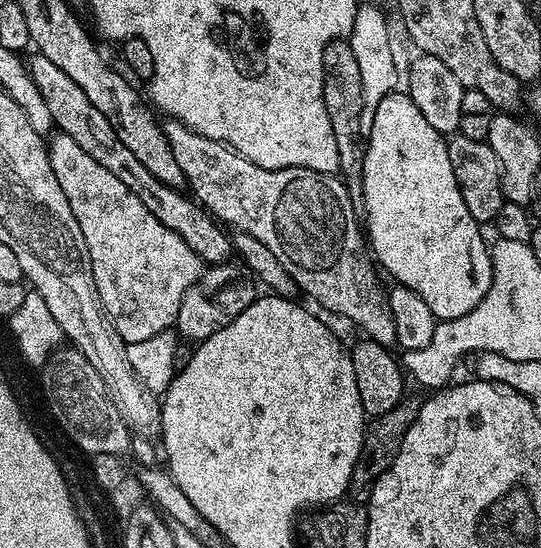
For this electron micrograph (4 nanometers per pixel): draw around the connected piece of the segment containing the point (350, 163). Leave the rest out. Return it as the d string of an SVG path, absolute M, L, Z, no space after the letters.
M343 38L328 43L322 53L322 101L326 105L326 117L330 117L330 129L334 129L334 141L338 145L339 178L344 181L344 188L357 213L364 210L364 194L362 193L362 177L364 176L365 140L360 132L360 120L363 111L363 93L361 70L358 69L357 58L351 45Z

